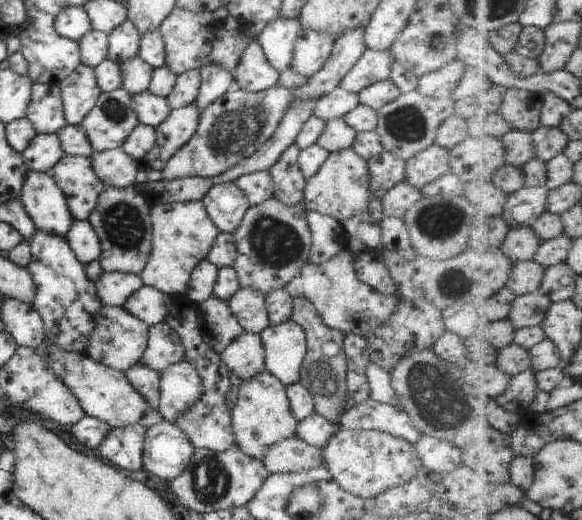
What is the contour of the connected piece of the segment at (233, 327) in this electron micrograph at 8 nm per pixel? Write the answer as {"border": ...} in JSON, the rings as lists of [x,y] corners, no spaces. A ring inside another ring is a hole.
{"border":[[[211,296],[196,306],[196,316],[203,343],[220,353],[244,332],[239,320],[229,309],[228,302]]]}

